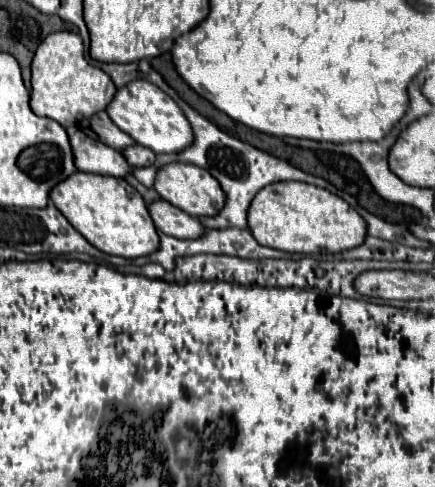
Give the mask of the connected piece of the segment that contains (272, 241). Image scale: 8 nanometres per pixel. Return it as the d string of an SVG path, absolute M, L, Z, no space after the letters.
M280 181L260 189L248 207L248 229L260 245L286 253L340 253L366 237L364 219L344 199L300 181Z

